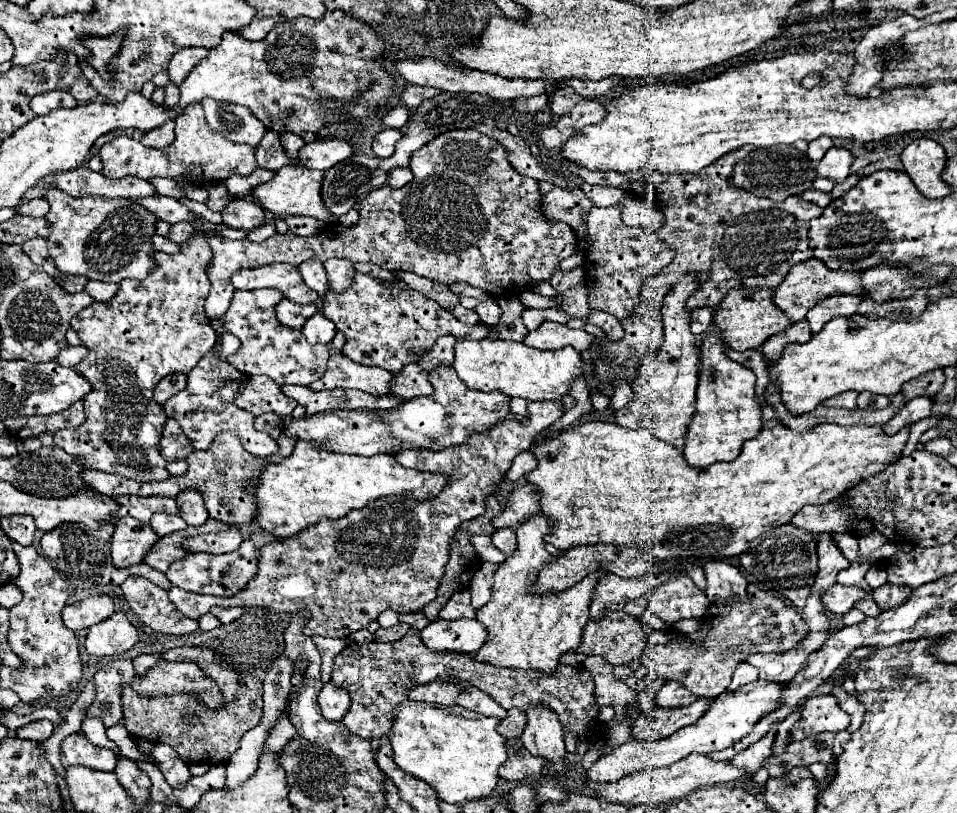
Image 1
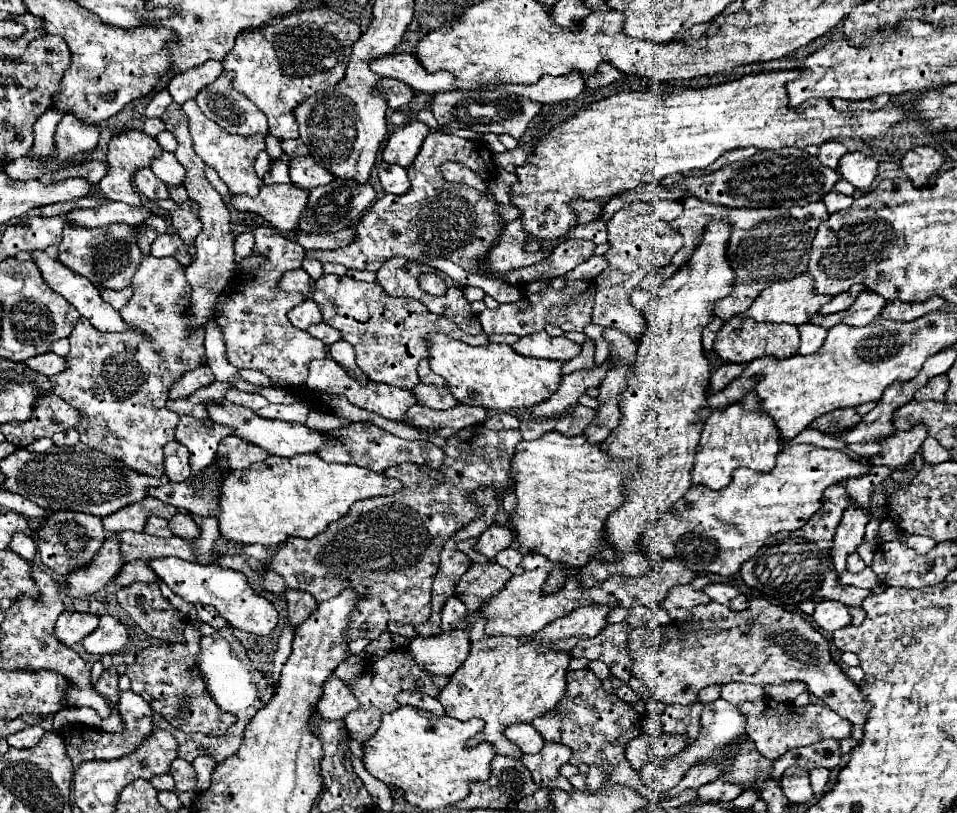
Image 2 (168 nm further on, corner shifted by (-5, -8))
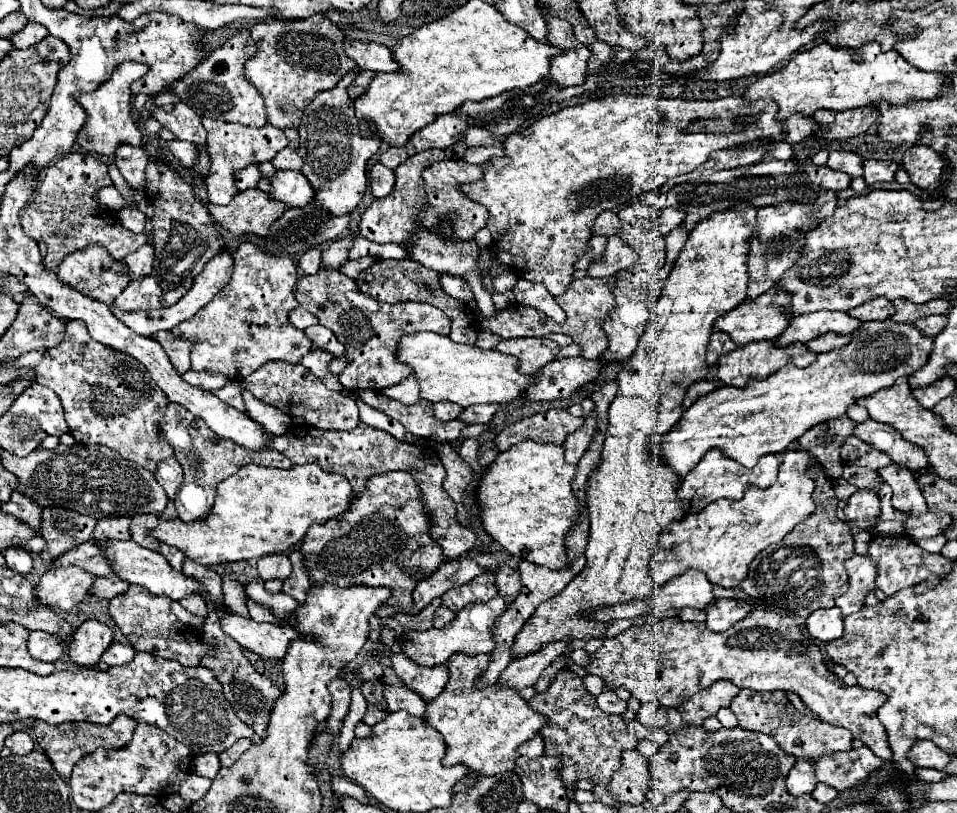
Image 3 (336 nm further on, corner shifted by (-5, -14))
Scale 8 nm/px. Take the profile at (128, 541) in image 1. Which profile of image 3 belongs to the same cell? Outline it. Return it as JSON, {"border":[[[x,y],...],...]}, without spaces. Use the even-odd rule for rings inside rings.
{"border":[[[78,566],[52,568],[36,586],[36,600],[48,608],[70,610],[90,594],[94,576]]]}

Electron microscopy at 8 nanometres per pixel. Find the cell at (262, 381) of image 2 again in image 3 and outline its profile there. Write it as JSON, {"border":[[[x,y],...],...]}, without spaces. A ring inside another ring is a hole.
{"border":[[[266,362],[266,366],[260,366],[254,374],[246,376],[242,380],[242,386],[258,398],[260,402],[266,402],[284,414],[290,414],[292,418],[304,418],[306,424],[324,428],[324,430],[352,430],[360,418],[358,418],[358,406],[350,396],[342,396],[340,392],[328,390],[320,378],[316,378],[310,370],[306,370],[302,364],[288,364],[288,362]]]}

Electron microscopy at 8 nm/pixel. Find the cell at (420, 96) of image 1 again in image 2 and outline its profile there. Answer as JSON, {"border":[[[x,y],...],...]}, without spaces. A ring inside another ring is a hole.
{"border":[[[382,78],[382,82],[378,84],[378,90],[384,90],[388,106],[392,110],[398,110],[414,100],[414,90],[408,88],[404,82],[398,82],[394,78]]]}

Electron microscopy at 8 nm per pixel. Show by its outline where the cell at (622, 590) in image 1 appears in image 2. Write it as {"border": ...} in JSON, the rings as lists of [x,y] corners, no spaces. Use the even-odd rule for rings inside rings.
{"border":[[[586,604],[540,630],[536,640],[544,644],[550,642],[550,646],[558,650],[572,650],[578,640],[600,634],[606,628],[606,620],[612,610],[614,608],[602,608],[602,604]]]}

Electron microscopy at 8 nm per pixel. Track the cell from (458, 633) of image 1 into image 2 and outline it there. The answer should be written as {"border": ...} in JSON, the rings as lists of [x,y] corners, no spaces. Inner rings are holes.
{"border":[[[452,630],[430,638],[416,636],[410,642],[408,650],[414,660],[424,666],[430,674],[452,676],[464,664],[470,652],[470,632]]]}

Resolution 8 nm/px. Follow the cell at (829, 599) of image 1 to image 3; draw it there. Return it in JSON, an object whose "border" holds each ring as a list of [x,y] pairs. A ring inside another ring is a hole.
{"border":[[[820,608],[814,610],[808,618],[806,618],[806,630],[814,640],[820,642],[830,642],[836,638],[842,638],[844,632],[844,624],[842,624],[842,614],[840,610],[834,608]]]}

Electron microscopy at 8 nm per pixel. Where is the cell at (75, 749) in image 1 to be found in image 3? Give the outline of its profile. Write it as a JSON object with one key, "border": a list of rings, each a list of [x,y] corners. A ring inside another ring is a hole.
{"border":[[[124,714],[118,716],[112,724],[106,724],[106,726],[94,726],[90,722],[64,722],[64,724],[52,726],[52,724],[38,722],[38,720],[34,720],[34,724],[32,724],[38,748],[44,750],[44,754],[50,758],[54,770],[64,780],[70,778],[72,766],[80,758],[84,758],[86,754],[94,752],[96,748],[122,748],[122,746],[126,746],[130,742],[130,738],[132,738],[134,728],[136,728],[136,722],[132,718],[128,718],[128,716],[124,716]]]}

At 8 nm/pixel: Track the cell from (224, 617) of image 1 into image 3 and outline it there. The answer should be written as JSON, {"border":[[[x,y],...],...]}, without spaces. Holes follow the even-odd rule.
{"border":[[[192,594],[190,598],[182,598],[180,604],[182,604],[188,612],[192,612],[192,614],[198,614],[198,616],[202,616],[202,618],[208,616],[208,612],[206,612],[206,602],[204,602],[202,598],[198,598],[196,594]]]}

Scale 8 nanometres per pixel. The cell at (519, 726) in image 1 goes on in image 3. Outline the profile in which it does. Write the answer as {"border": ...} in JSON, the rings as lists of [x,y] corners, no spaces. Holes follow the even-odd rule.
{"border":[[[538,734],[538,736],[534,736],[532,740],[524,742],[524,744],[518,748],[518,752],[520,752],[522,756],[528,756],[528,758],[538,758],[538,756],[542,756],[542,752],[544,752],[544,740],[542,740],[542,736]]]}

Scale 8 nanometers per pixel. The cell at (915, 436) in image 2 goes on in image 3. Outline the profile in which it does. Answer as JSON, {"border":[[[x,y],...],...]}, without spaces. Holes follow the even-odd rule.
{"border":[[[890,464],[882,470],[878,470],[878,474],[890,484],[892,488],[892,506],[898,512],[906,512],[910,516],[920,516],[926,510],[926,500],[914,480],[914,476],[910,474],[910,470],[906,466],[900,464]]]}

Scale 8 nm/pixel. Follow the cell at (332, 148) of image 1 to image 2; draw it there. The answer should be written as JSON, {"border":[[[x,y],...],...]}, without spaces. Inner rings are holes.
{"border":[[[296,156],[290,162],[290,178],[296,186],[310,190],[316,186],[330,184],[334,176],[330,176],[326,168],[322,168],[312,156]]]}

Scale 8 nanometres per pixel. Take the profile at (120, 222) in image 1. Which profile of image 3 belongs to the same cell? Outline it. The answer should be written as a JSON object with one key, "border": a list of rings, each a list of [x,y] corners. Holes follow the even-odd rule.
{"border":[[[98,244],[88,246],[84,250],[78,250],[70,256],[66,256],[60,266],[56,268],[58,278],[62,278],[62,282],[66,282],[68,286],[74,286],[76,290],[80,290],[80,294],[88,294],[88,298],[94,298],[106,306],[112,306],[114,298],[128,286],[128,276],[122,268],[120,260],[110,258],[110,254],[106,254],[106,250]]]}

